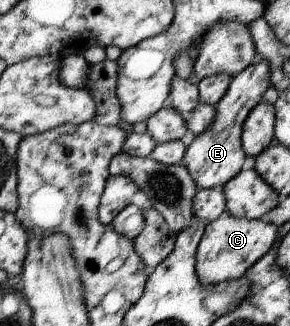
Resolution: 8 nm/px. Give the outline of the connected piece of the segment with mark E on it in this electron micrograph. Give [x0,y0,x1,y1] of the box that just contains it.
[181,58,271,190]

